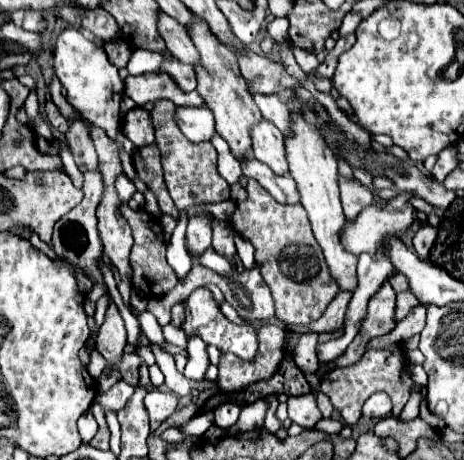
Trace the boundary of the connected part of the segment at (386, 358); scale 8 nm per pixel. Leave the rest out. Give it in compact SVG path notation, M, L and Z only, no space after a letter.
M392 345L386 351L366 351L358 363L348 367L334 367L332 371L326 371L322 375L322 393L330 397L334 409L342 409L344 423L348 425L354 425L360 419L362 405L374 391L388 393L394 403L394 415L398 415L406 405L406 401L410 399L410 389L412 389L410 373L404 367L406 367L406 359L402 355L402 345Z

